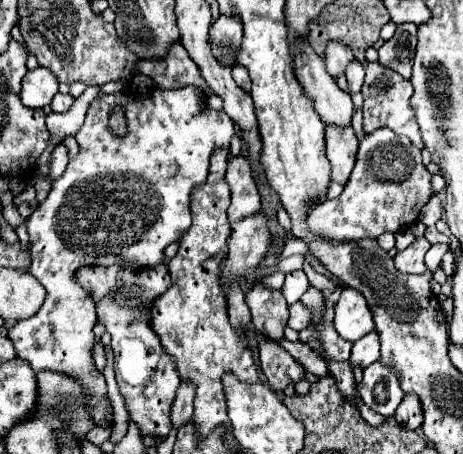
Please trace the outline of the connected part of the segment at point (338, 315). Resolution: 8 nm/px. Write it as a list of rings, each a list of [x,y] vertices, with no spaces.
[[[343,288],[341,298],[335,304],[333,326],[337,334],[347,342],[357,342],[361,336],[373,330],[373,314],[361,292]]]

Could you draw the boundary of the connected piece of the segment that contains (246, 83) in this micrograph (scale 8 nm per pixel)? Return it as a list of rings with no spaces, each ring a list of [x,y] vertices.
[[[233,66],[231,74],[233,78],[235,78],[235,82],[237,82],[245,92],[251,90],[251,78],[249,78],[247,68],[243,68],[243,66]]]

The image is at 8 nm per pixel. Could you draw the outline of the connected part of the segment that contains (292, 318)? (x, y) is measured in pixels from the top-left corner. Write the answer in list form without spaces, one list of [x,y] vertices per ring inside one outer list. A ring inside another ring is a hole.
[[[295,302],[293,306],[289,306],[289,320],[287,320],[287,326],[291,326],[293,330],[301,332],[307,322],[311,320],[311,310],[307,306],[303,306],[301,302]]]

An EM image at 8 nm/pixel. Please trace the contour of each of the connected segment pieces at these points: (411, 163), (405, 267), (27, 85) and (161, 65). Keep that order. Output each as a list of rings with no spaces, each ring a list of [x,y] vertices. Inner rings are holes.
[[[381,128],[361,138],[355,168],[341,196],[321,202],[309,214],[307,224],[327,240],[377,238],[383,232],[397,232],[403,226],[411,226],[433,194],[431,174],[421,160],[421,150],[413,148],[407,136]]]
[[[417,238],[411,246],[407,246],[403,252],[397,252],[395,256],[395,268],[409,274],[423,274],[427,272],[427,266],[423,262],[425,252],[431,248],[431,242],[425,238]]]
[[[37,66],[35,70],[27,70],[25,78],[21,80],[21,102],[27,108],[45,108],[51,104],[57,90],[57,78],[47,68]]]
[[[175,42],[171,44],[165,58],[151,58],[139,64],[139,72],[153,80],[155,88],[177,90],[185,86],[195,86],[205,94],[205,80],[201,78],[195,62],[187,56],[187,50]]]

